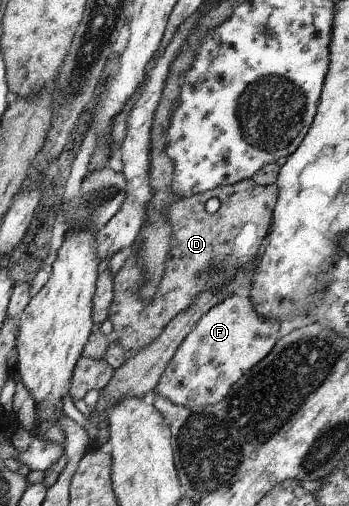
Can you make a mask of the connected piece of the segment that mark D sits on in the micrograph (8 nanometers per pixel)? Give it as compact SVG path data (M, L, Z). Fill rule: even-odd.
M253 179L233 185L196 193L191 197L176 198L169 209L173 228L171 250L167 257L165 276L152 301L145 303L139 296L143 283L144 268L136 260L136 242L123 267L115 275L113 301L108 319L113 324L113 338L128 354L134 354L161 336L164 326L182 310L188 308L201 292L221 287L252 259L261 258L268 235L270 222L277 209L279 188L275 184L260 186ZM218 198L220 208L216 213L206 212L206 202Z

